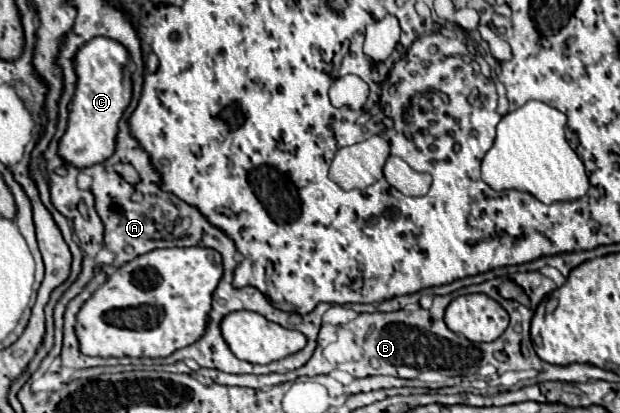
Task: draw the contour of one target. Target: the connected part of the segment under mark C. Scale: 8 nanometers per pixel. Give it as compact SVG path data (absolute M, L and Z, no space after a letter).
M93 37L81 45L73 57L73 67L77 75L75 95L69 101L67 129L59 139L59 157L77 167L85 169L103 163L115 151L117 123L131 101L131 77L125 71L127 51L117 41L107 37Z

